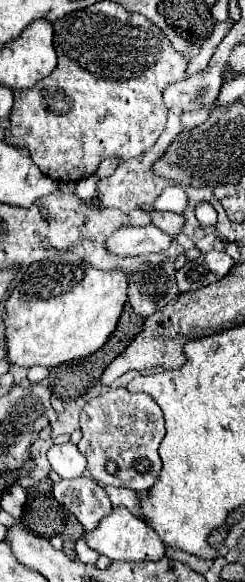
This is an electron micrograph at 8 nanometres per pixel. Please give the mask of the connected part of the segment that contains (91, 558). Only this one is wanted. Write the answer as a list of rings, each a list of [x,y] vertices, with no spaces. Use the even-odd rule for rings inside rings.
[[[82,536],[79,538],[78,542],[75,545],[75,551],[77,554],[77,558],[84,562],[84,564],[96,564],[98,562],[98,552],[94,552],[94,550],[90,550],[88,546],[86,546],[85,537]]]

